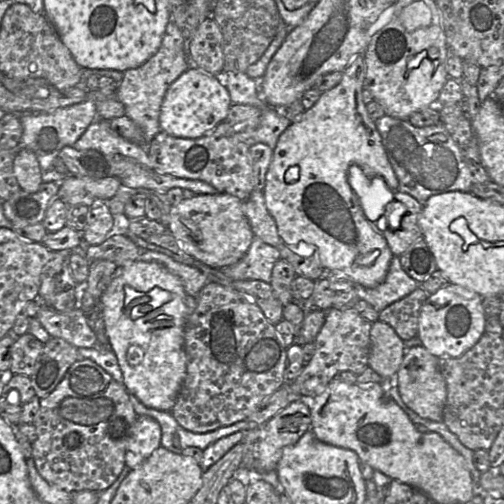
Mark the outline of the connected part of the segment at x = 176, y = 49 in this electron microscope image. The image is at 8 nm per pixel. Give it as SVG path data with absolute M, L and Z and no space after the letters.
M170 19L158 51L138 68L123 72L123 78L116 88L116 98L124 105L125 115L144 132L146 148L161 131L160 109L168 87L191 66L185 52L185 40L177 25Z

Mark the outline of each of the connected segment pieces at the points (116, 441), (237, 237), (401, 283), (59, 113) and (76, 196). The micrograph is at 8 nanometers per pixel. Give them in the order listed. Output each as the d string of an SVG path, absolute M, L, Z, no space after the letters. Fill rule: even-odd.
M85 359L77 360L67 371L64 378L56 386L56 388L45 398L40 400L40 408L35 416L33 425L35 426L37 432L37 438L32 443L32 458L34 459L35 466L39 474L50 484L64 489L66 491L95 491L100 492L111 486L115 480L118 478L123 468L125 467L125 455L126 449L129 444L132 427L137 419L137 414L132 406L129 398L129 392L124 385L120 385L115 381L111 375L109 375L103 368L97 365L95 362ZM70 433L77 433L80 436L80 443L74 448L69 448L65 445L65 438Z
M221 192L195 195L172 205L168 228L183 251L212 268L237 263L255 237L243 212L243 201Z
M392 257L384 281L376 287L355 285L360 300L368 302L378 313L388 305L413 292L420 284L408 276L400 265L399 257Z
M93 101L72 104L48 113L23 114L20 116L23 133L17 149L28 149L34 152L42 171L54 169L52 164L59 151L65 146L73 146L96 119L96 103Z
M65 175L59 182L58 197L68 206L92 206L97 200L108 200L124 187L118 177L91 178Z

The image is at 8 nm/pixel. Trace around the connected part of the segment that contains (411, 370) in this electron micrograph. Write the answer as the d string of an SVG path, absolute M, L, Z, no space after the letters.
M421 345L411 347L405 351L395 379L400 398L409 409L424 419L442 421L446 384L439 370L438 358Z

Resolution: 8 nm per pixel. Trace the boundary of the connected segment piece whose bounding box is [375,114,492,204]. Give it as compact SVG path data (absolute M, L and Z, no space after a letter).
M385 114L375 121L375 125L381 135L389 162L399 180L398 190L409 194L421 204L424 204L429 197L436 194L449 191L471 192L473 185L492 181L482 165L474 134L467 146L460 147L442 123L415 127L407 119L398 119Z

